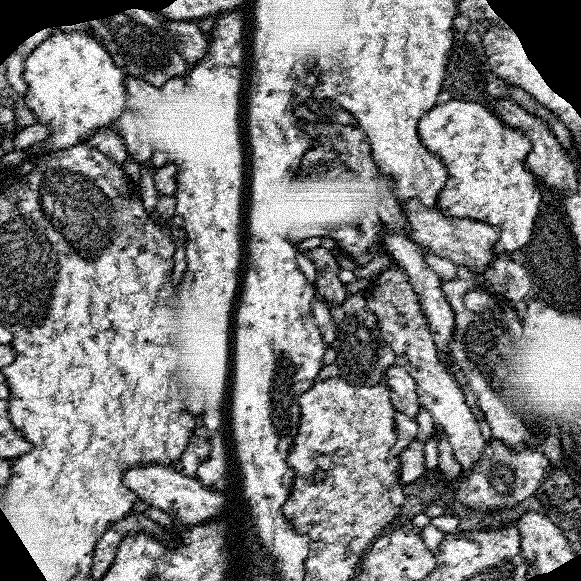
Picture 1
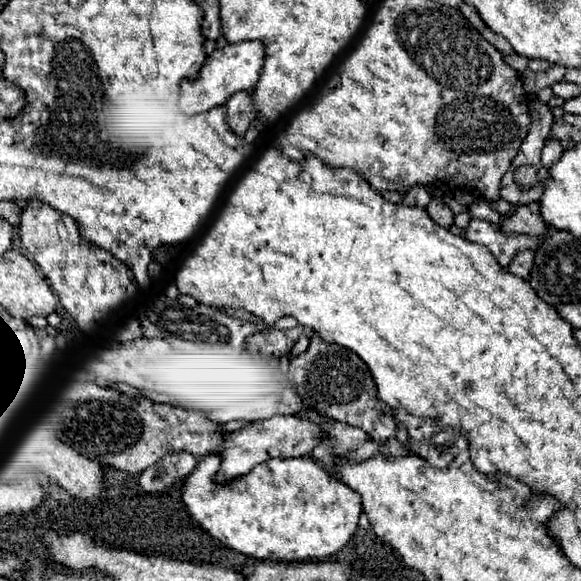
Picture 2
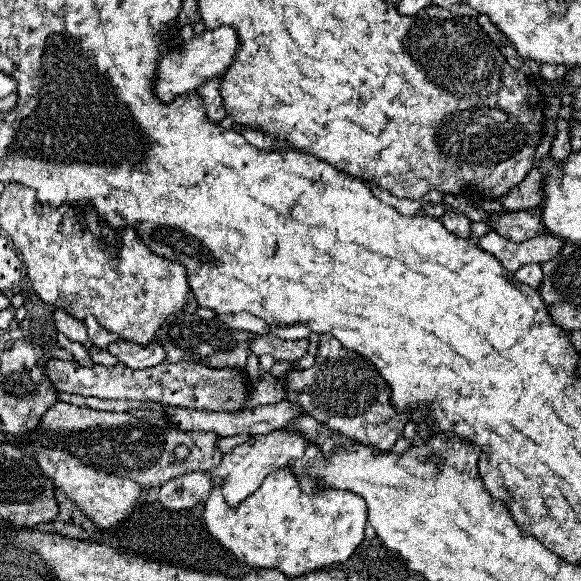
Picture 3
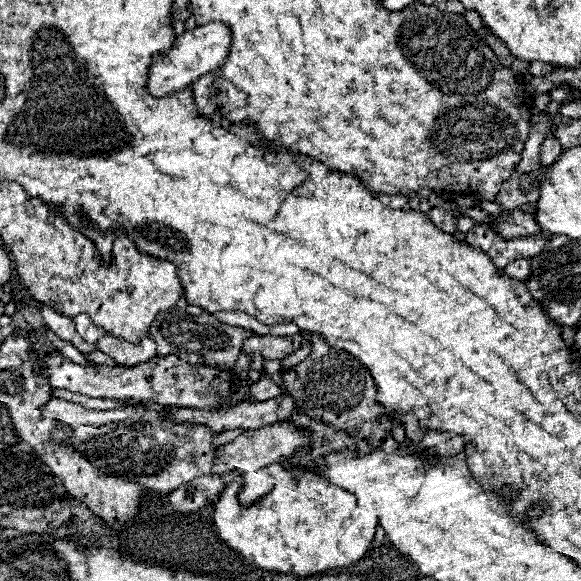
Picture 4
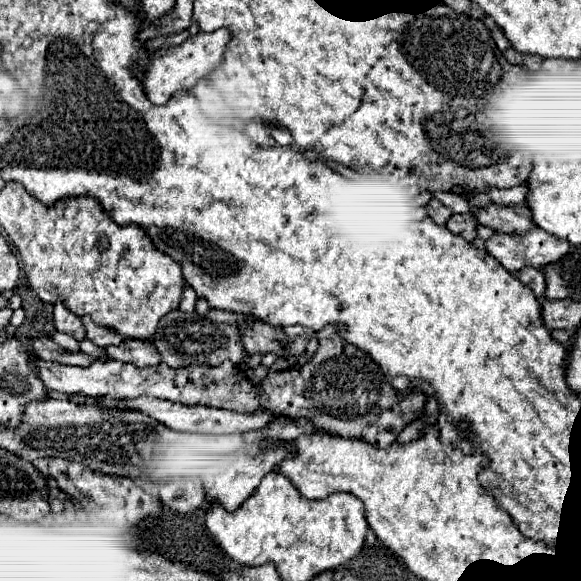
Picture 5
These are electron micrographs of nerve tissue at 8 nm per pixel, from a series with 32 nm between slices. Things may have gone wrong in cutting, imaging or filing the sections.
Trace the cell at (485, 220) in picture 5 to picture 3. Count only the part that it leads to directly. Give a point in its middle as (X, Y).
(519, 225)

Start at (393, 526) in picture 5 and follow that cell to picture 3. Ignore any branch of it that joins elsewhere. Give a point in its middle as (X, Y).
(429, 505)

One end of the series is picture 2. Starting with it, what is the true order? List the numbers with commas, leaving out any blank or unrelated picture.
2, 4, 3, 1, 5

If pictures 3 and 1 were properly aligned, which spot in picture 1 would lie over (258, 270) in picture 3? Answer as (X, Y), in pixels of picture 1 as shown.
(271, 329)

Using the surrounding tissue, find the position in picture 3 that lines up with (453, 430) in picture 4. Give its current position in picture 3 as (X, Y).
(464, 434)

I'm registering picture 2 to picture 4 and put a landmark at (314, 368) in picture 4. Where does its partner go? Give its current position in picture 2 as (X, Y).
(313, 362)

